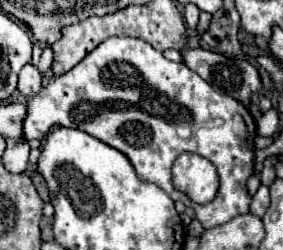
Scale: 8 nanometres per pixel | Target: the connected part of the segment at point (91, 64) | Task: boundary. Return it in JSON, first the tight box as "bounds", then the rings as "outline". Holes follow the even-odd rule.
{"bounds":[22,36,256,228],"outline":[[[112,36],[106,38],[100,46],[96,46],[82,62],[78,62],[70,72],[50,80],[34,98],[26,100],[26,116],[22,124],[22,138],[42,140],[52,126],[78,128],[88,132],[90,136],[102,140],[104,144],[120,150],[136,170],[136,176],[144,182],[152,182],[160,186],[172,200],[182,200],[186,206],[196,210],[196,218],[204,228],[214,228],[226,224],[238,214],[246,214],[250,208],[250,196],[246,190],[246,180],[254,174],[254,136],[256,136],[256,120],[250,110],[220,94],[208,86],[194,70],[186,64],[172,62],[164,58],[162,52],[154,50],[148,42],[132,36]],[[182,152],[194,152],[202,158],[208,158],[220,176],[220,190],[216,198],[204,206],[196,206],[192,200],[184,198],[184,194],[176,194],[172,186],[172,164]]]}

